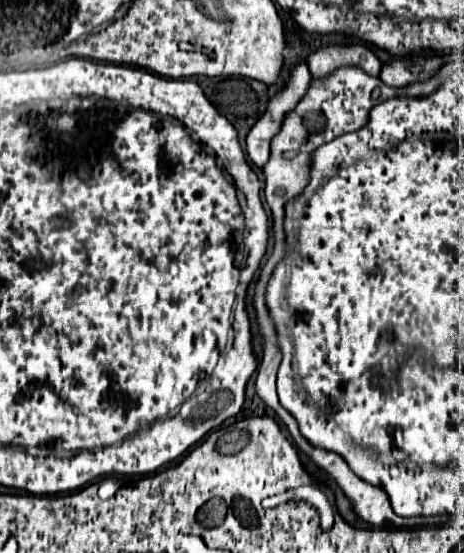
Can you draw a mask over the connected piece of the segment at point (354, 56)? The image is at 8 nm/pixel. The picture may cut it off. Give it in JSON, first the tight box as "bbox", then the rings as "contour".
{"bbox":[308,44,380,76],"contour":[[[328,44],[324,48],[318,48],[316,52],[308,54],[308,68],[314,76],[326,76],[326,72],[334,72],[338,66],[352,64],[360,66],[372,76],[378,76],[380,72],[380,60],[374,56],[374,52],[362,44]]]}

